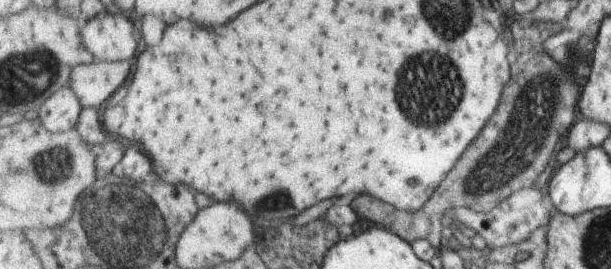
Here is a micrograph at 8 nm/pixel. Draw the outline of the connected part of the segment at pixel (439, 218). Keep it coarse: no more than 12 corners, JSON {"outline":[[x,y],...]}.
{"outline":[[532,43],[493,121],[417,212],[354,210],[439,253],[445,211],[531,188],[577,117],[575,76]]}

